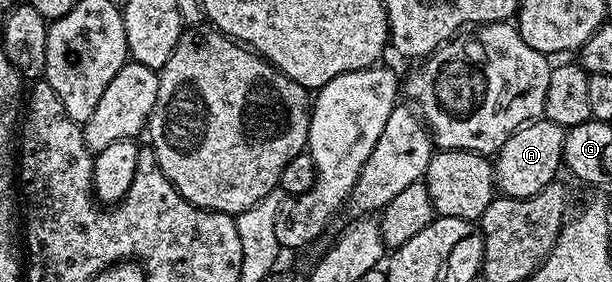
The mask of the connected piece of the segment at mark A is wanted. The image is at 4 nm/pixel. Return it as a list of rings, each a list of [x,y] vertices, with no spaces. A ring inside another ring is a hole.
[[[546,118],[533,119],[527,127],[519,127],[500,147],[494,155],[496,172],[496,190],[501,196],[510,199],[534,197],[546,185],[556,178],[556,170],[561,170],[564,154],[565,128],[554,125],[554,121]]]

